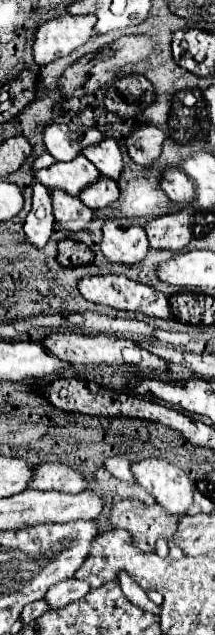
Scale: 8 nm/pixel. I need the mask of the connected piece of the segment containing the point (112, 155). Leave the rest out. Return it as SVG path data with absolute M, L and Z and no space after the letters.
M105 137L97 145L89 145L89 149L83 149L81 153L99 169L99 173L111 179L119 179L123 169L123 157L115 139Z

